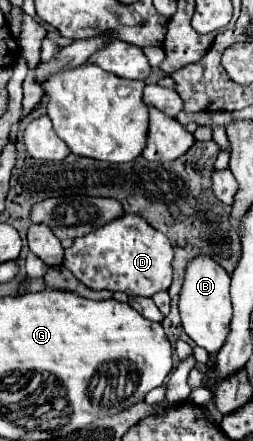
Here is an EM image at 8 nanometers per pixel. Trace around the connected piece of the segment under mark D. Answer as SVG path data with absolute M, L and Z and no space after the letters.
M123 214L117 222L75 238L63 258L63 266L87 288L123 290L129 296L153 296L159 290L167 290L171 286L171 262L173 246L169 238L137 214Z

